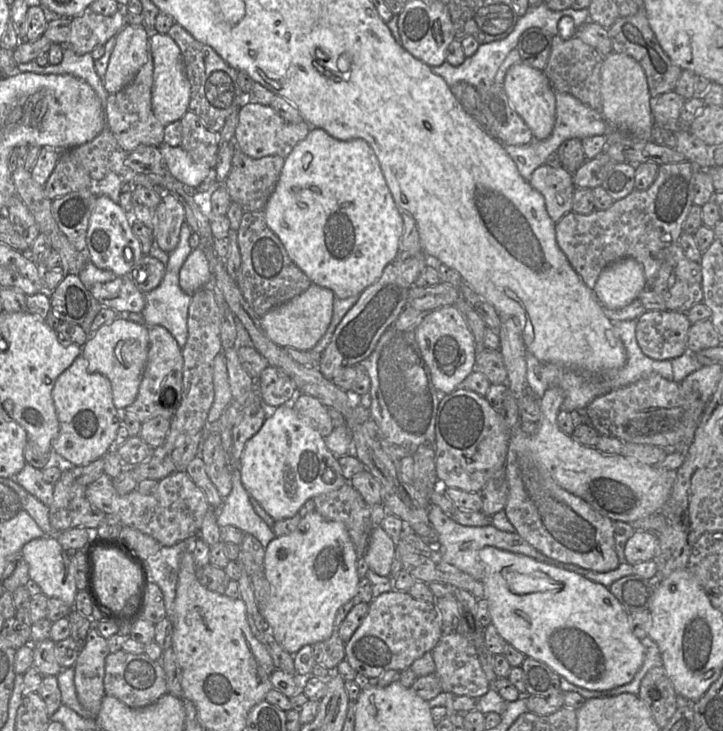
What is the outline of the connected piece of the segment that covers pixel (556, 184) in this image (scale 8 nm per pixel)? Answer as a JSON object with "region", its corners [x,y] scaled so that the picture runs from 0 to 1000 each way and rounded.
{"region":[[[750,226],[734,239],[732,252],[754,272],[757,291],[766,305],[790,290],[795,254],[791,238],[777,226]]]}

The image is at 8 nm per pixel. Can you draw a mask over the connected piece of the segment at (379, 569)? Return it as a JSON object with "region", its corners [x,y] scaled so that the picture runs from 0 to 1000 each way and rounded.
{"region":[[[517,721],[512,731],[506,752],[506,769],[510,777],[526,788],[538,788],[546,758],[545,739],[527,721]]]}

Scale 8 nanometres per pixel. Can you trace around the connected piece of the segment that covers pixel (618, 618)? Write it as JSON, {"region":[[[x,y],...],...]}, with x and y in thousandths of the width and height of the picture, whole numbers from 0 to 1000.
{"region":[[[682,747],[664,751],[661,762],[671,774],[667,795],[679,852],[703,881],[812,944],[842,944],[873,933],[889,907],[891,885],[871,860],[869,839],[841,803],[795,782]]]}

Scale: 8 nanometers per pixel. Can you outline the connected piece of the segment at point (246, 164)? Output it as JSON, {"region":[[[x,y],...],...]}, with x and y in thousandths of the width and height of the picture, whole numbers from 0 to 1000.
{"region":[[[326,201],[321,213],[318,235],[307,250],[321,276],[331,279],[339,290],[365,289],[385,252],[393,220],[394,218],[386,213],[350,218],[336,211]]]}

